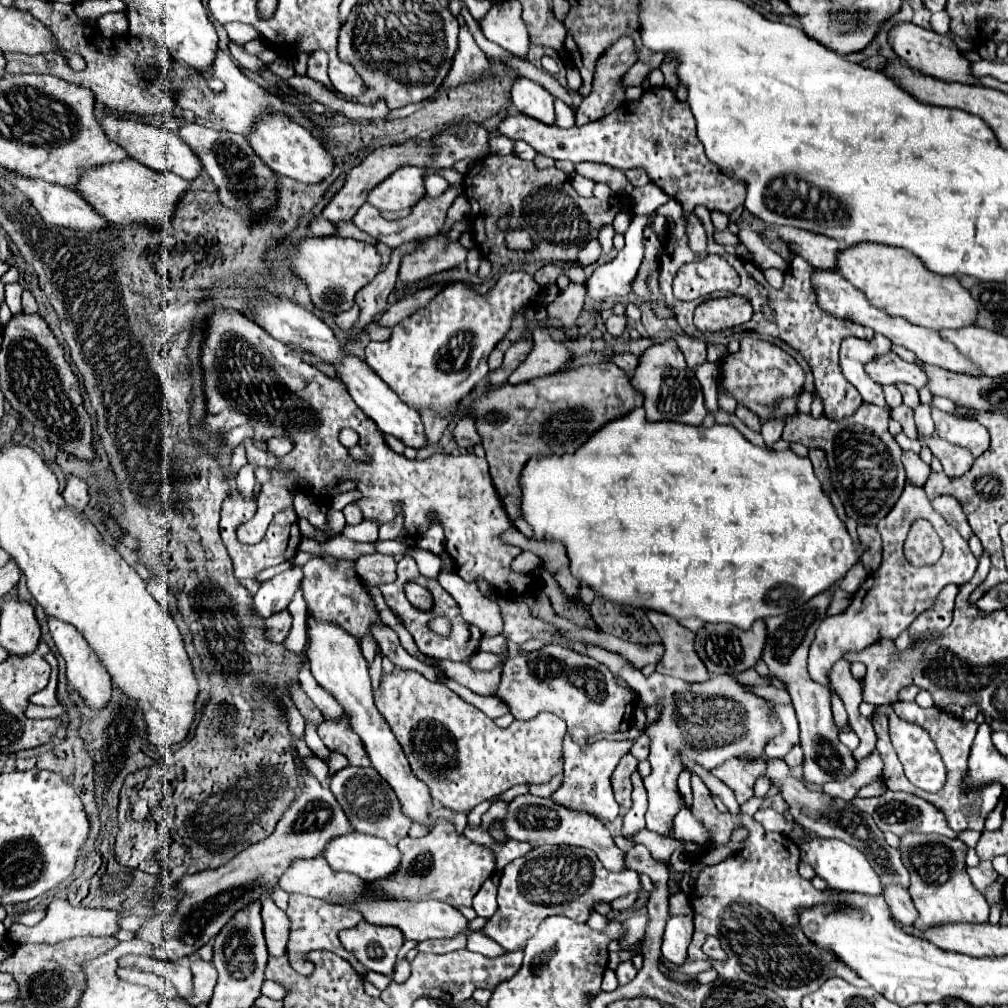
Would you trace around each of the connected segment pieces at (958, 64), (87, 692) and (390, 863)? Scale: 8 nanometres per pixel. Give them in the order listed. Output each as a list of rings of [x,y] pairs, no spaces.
[[[896,22],[892,26],[892,30],[888,32],[888,42],[890,42],[892,50],[906,64],[910,64],[910,68],[914,68],[922,74],[928,74],[928,76],[934,76],[934,78],[940,78],[940,80],[946,80],[946,82],[970,82],[970,84],[976,82],[968,72],[970,62],[966,58],[962,58],[954,40],[940,36],[934,30],[924,30],[916,24],[912,24],[912,22]]]
[[[46,616],[48,620],[48,630],[54,638],[54,644],[60,652],[60,656],[66,660],[66,678],[68,678],[68,686],[72,692],[78,692],[84,702],[90,706],[90,708],[102,708],[106,706],[106,702],[110,700],[110,676],[104,668],[104,664],[98,660],[98,656],[92,652],[90,644],[86,642],[86,638],[68,622],[64,620],[58,620],[54,616]]]
[[[350,832],[350,834],[344,834],[344,836],[332,838],[324,846],[324,852],[320,856],[328,862],[328,866],[332,870],[352,872],[352,874],[366,878],[366,880],[374,880],[378,876],[390,876],[390,872],[396,872],[396,868],[400,864],[400,852],[398,852],[396,846],[390,846],[384,840],[378,840],[374,836],[366,836],[366,834],[360,834],[360,832]]]

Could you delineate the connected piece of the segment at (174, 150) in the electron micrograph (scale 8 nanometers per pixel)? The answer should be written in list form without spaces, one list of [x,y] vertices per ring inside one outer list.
[[[104,114],[98,122],[110,140],[114,140],[118,146],[122,146],[126,152],[130,152],[130,156],[134,160],[138,160],[144,166],[150,166],[152,170],[170,172],[184,180],[194,180],[202,170],[198,156],[194,156],[190,146],[180,136],[174,136],[170,130],[150,126],[136,118],[122,118],[122,116],[110,116],[110,114]]]

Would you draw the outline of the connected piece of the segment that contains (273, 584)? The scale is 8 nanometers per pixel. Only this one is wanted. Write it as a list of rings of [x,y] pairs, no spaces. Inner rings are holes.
[[[294,566],[292,570],[282,572],[282,574],[274,576],[272,580],[262,582],[260,590],[254,596],[258,616],[268,618],[268,616],[284,610],[288,606],[288,602],[292,600],[294,592],[300,588],[300,580],[302,580],[302,570],[300,570],[300,566]]]

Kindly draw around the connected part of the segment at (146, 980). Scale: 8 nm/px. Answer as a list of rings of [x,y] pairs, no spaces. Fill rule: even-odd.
[[[122,966],[116,972],[120,974],[120,978],[124,978],[128,982],[144,984],[150,990],[158,992],[160,996],[168,996],[168,998],[176,996],[176,988],[172,986],[172,982],[168,982],[166,978],[162,978],[162,976],[154,974],[154,972],[142,972],[142,970],[136,970],[136,968],[122,968]]]

